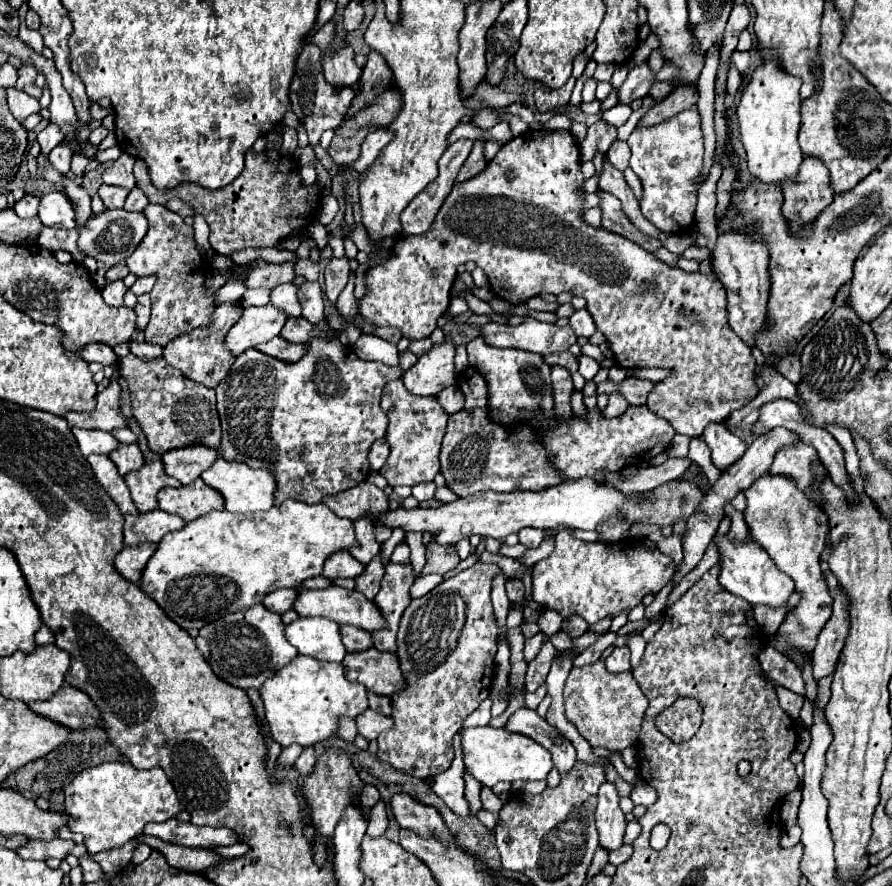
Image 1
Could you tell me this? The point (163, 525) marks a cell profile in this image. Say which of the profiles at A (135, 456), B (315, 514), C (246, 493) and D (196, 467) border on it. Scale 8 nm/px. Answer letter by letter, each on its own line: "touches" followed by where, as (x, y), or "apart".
A: apart
B: touches (170, 532)
C: apart
D: apart

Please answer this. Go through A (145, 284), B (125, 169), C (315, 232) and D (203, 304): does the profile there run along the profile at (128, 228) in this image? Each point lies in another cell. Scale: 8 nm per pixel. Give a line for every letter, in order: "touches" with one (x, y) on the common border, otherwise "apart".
A: apart
B: apart
C: apart
D: touches (143, 237)

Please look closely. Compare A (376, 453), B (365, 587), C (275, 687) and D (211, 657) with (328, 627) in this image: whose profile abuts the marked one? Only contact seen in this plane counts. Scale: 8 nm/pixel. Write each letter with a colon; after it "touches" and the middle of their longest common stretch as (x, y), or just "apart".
A: apart
B: apart
C: touches (317, 659)
D: touches (289, 641)

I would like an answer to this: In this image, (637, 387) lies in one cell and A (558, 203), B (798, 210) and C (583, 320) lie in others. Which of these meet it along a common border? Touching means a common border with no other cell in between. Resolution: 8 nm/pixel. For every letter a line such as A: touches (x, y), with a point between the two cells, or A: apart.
A: touches (649, 393)
B: apart
C: apart

